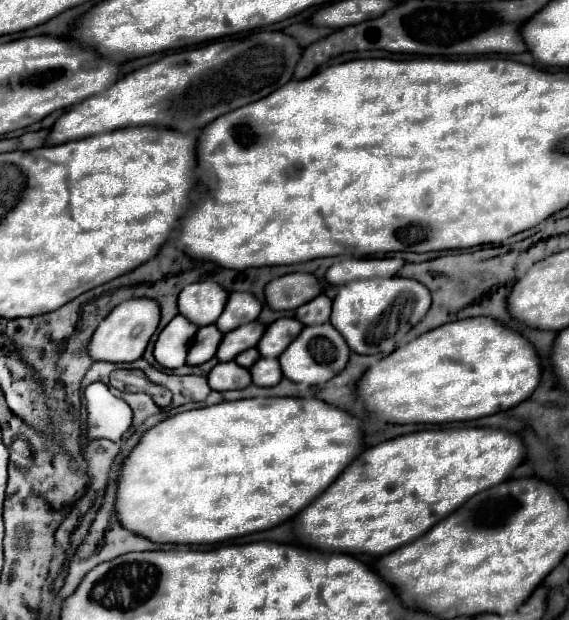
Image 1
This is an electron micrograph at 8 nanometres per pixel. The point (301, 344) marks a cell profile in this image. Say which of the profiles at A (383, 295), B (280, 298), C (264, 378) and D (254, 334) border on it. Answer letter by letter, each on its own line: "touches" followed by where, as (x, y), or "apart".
A: touches (341, 334)
B: apart
C: touches (280, 367)
D: apart

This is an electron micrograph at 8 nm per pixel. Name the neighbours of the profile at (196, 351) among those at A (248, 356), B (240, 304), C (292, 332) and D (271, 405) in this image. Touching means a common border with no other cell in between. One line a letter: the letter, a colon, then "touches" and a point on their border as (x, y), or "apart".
A: apart
B: touches (218, 329)
C: apart
D: apart

